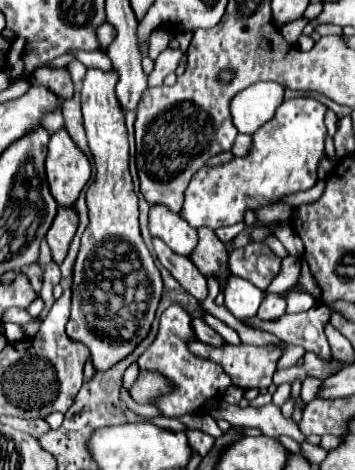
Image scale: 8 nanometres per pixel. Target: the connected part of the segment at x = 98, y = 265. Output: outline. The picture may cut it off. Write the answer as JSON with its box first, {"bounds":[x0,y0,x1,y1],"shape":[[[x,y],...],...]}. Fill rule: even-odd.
{"bounds":[68,68,162,372],"shape":[[[88,68],[82,84],[82,114],[88,148],[94,156],[96,178],[86,190],[88,204],[88,226],[82,234],[80,252],[74,264],[74,284],[72,284],[72,314],[68,322],[68,336],[76,342],[82,342],[92,352],[92,364],[96,372],[110,370],[114,364],[124,360],[134,348],[148,336],[156,310],[162,298],[162,276],[148,252],[140,228],[138,228],[138,198],[134,194],[130,170],[128,170],[128,132],[124,126],[124,110],[114,94],[116,74]]]}

